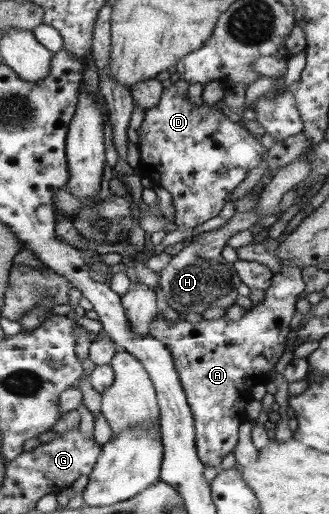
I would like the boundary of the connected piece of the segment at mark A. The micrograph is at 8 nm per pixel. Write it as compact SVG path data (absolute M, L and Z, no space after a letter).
M281 263L281 266L280 273L273 275L273 282L265 290L264 300L254 305L251 310L247 310L243 318L238 321L228 321L222 317L216 320L202 318L196 323L180 319L176 324L169 324L167 317L159 313L149 329L149 334L171 351L177 375L192 411L197 454L204 465L219 468L222 459L234 450L238 443L238 427L246 419L245 407L248 405L248 401L241 399L251 399L251 388L254 385L266 384L270 381L267 371L275 367L285 351L288 332L292 331L289 323L294 317L295 303L300 293L304 292L305 284L302 271L298 267L284 263Z

